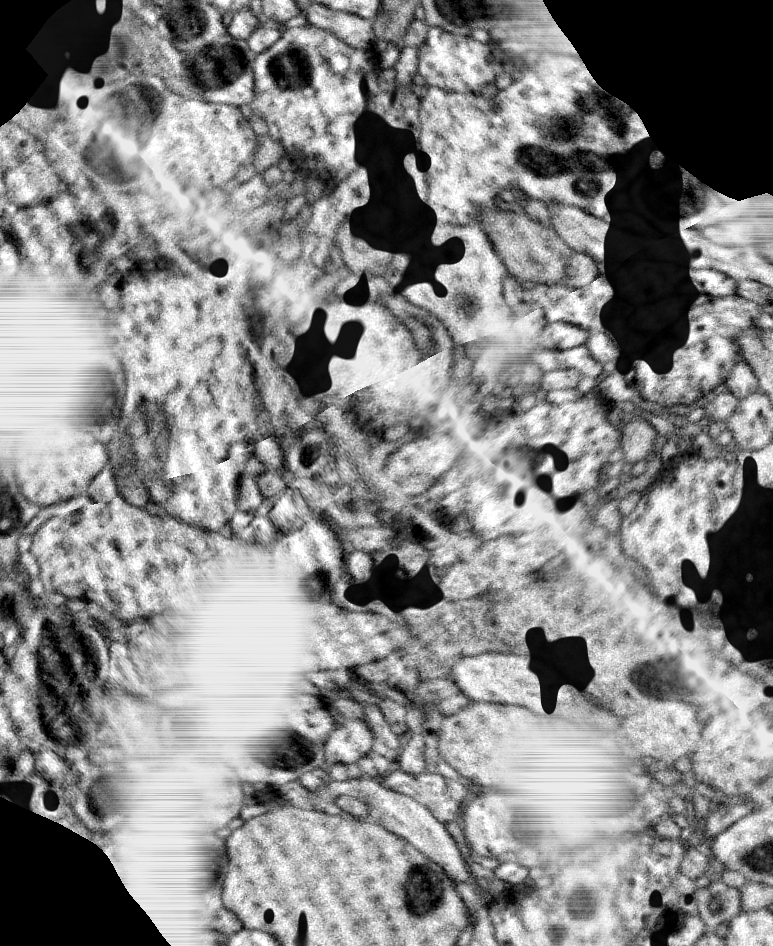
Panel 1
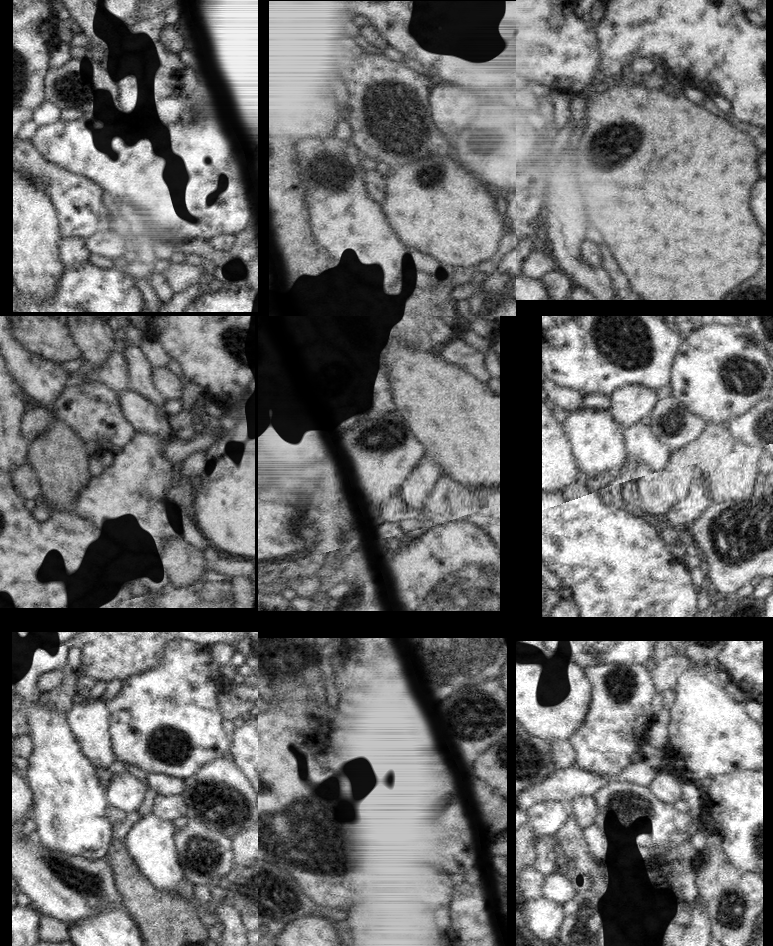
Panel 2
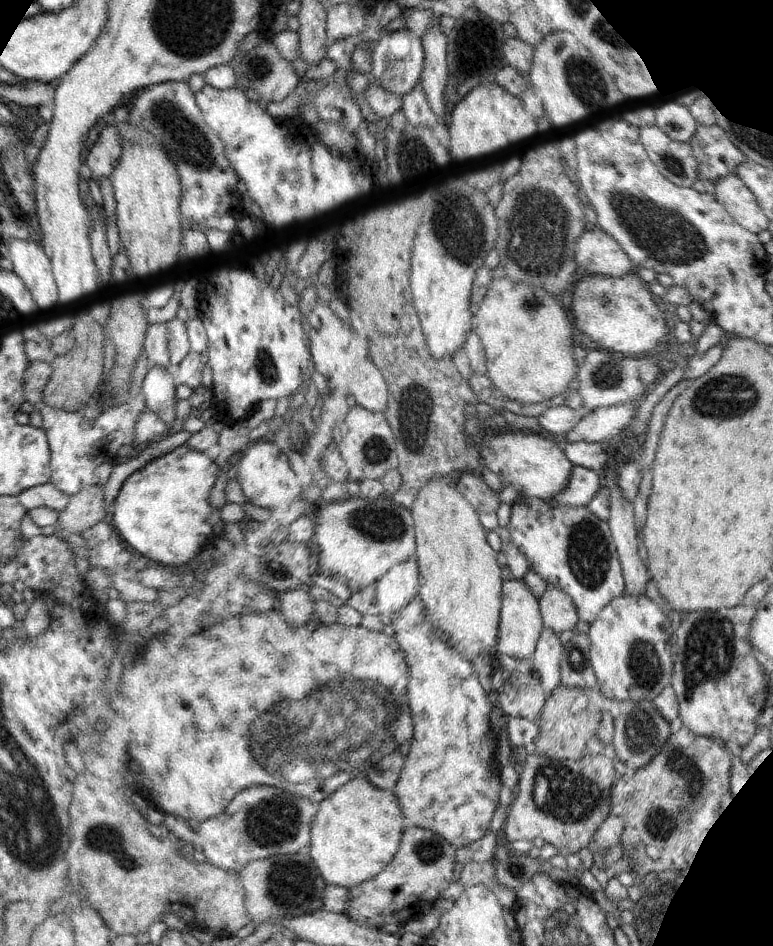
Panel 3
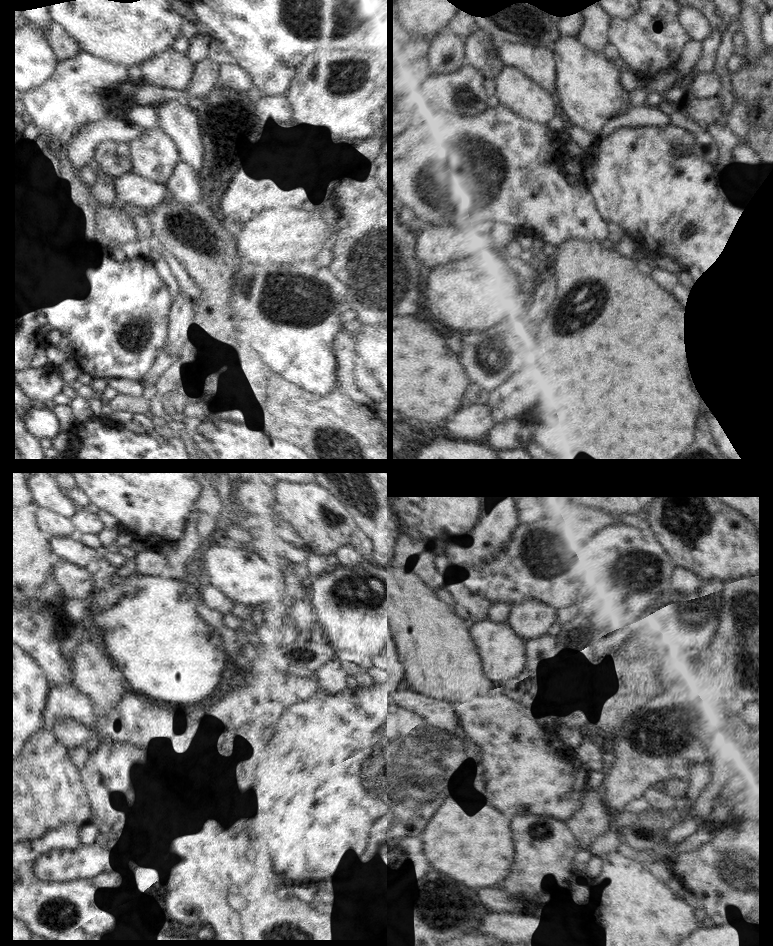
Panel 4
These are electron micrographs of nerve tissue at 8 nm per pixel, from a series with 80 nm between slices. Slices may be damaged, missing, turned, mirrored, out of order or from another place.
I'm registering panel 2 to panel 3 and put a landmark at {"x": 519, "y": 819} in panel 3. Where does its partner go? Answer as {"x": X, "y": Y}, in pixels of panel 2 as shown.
{"x": 721, "y": 577}

